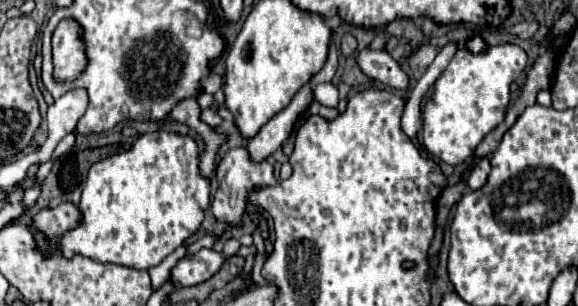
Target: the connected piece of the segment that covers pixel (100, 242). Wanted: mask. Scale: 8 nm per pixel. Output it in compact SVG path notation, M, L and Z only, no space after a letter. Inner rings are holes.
M165 131L141 135L129 151L95 163L89 169L79 201L83 223L63 235L63 253L67 257L81 253L87 257L97 257L101 263L115 263L133 269L151 269L159 265L199 229L205 209L209 207L209 181L199 175L197 165L199 153L195 141L191 137Z

